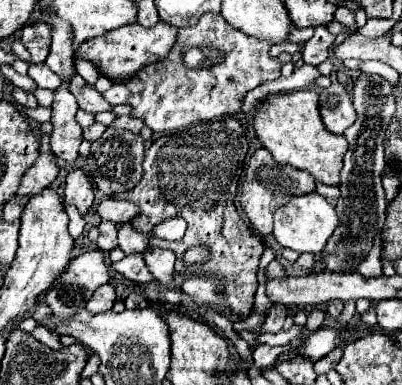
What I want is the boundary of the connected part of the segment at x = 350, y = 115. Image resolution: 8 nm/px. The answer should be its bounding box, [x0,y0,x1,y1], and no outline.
[320,73,356,135]

